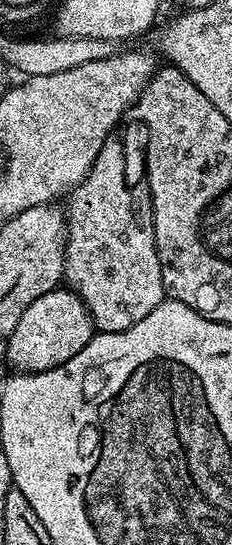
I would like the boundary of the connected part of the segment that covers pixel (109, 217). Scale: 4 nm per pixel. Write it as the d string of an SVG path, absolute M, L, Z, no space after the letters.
M115 141L103 145L93 168L65 198L67 251L63 277L87 305L96 331L104 334L127 330L165 301L151 196L142 185L127 183L127 158L122 144Z

